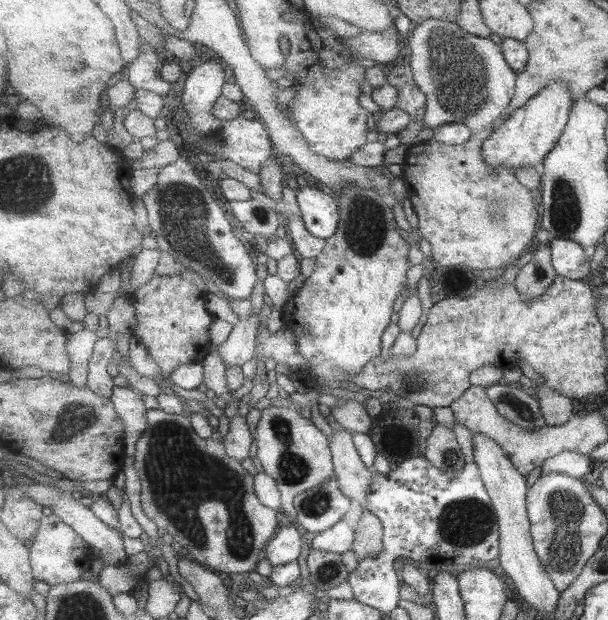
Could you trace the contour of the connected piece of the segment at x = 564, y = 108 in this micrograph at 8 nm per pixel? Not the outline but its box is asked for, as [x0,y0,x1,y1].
[483,80,575,173]

